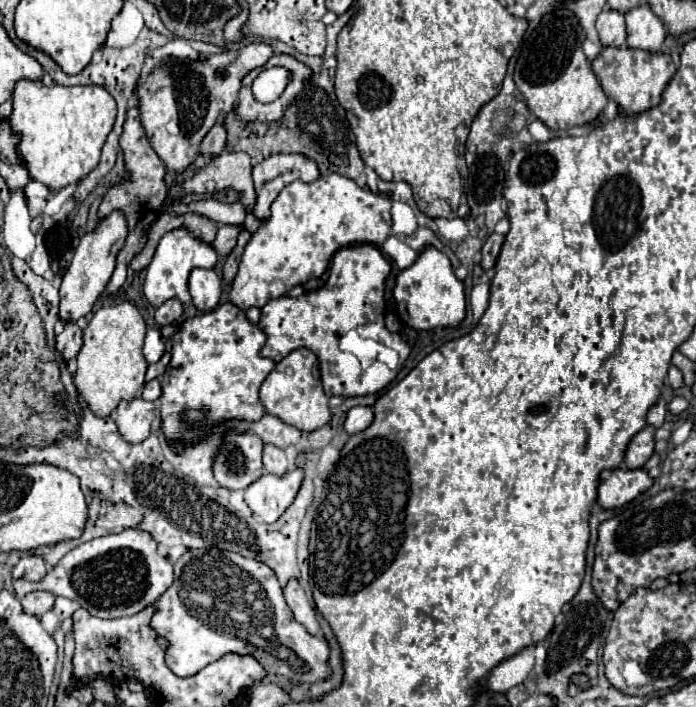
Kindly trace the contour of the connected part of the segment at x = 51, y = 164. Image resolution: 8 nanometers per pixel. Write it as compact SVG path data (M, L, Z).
M20 80L16 84L12 96L12 114L10 114L10 128L20 136L20 144L16 152L20 152L20 160L24 160L28 174L32 180L42 182L50 190L60 190L68 184L78 184L84 176L88 176L96 164L100 162L100 150L106 142L106 136L112 130L116 118L116 102L112 96L100 86L52 86L46 88L42 82Z

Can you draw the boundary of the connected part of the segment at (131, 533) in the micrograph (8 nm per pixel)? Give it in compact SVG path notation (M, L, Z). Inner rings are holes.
M126 528L118 534L108 534L94 538L90 542L84 542L70 550L58 564L52 568L40 582L28 582L28 580L14 580L14 596L20 600L24 594L32 590L46 590L56 596L66 596L70 600L76 600L82 608L86 608L92 616L98 618L122 618L122 616L134 616L136 612L142 612L146 606L152 606L160 594L164 594L174 580L172 564L164 554L158 552L158 542L152 538L150 532L144 532L140 528Z

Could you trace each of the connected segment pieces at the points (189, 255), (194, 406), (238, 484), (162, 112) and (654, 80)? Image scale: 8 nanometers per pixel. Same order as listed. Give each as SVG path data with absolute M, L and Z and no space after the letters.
M176 228L170 230L168 234L162 236L156 254L150 262L150 266L146 268L146 282L144 282L144 296L148 298L148 302L152 306L160 306L162 302L170 300L170 298L178 298L182 304L190 302L190 294L188 294L188 276L192 272L192 268L214 268L218 262L218 254L216 250L194 238L188 228Z
M222 304L212 312L198 314L180 324L178 332L172 336L172 360L160 378L162 396L160 396L160 416L164 436L172 436L172 440L200 440L212 434L212 428L226 420L258 420L264 416L264 404L258 398L260 384L272 372L274 362L270 358L260 356L260 346L264 346L264 332L246 320L246 314L234 304Z
M226 434L224 446L214 462L214 476L220 486L228 490L244 490L248 484L256 482L264 474L262 466L262 448L264 444L256 434Z
M250 42L238 52L226 50L206 60L172 60L162 64L160 72L150 74L146 84L138 90L140 118L154 152L168 170L180 174L190 168L200 152L202 138L234 108L242 78L252 68L264 66L272 54L270 44Z
M604 48L602 54L592 62L592 70L608 100L614 100L626 116L636 116L660 104L668 80L672 80L676 74L676 66L668 54L650 54L632 48Z

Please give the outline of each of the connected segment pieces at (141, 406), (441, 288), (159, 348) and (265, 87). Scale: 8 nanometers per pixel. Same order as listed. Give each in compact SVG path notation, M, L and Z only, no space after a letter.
M136 398L132 402L120 402L116 408L116 428L126 442L138 444L150 436L152 422L156 418L154 402Z
M432 246L426 248L408 270L398 272L392 294L398 306L400 320L414 330L432 330L436 326L458 326L466 316L464 284L454 276L450 260Z
M150 328L148 334L146 334L144 356L152 364L152 362L158 362L162 358L162 354L164 354L164 340L160 338L160 330L158 328Z
M274 66L274 68L262 70L252 84L254 98L258 102L272 102L284 92L284 88L290 84L290 80L292 80L292 74L288 68Z

